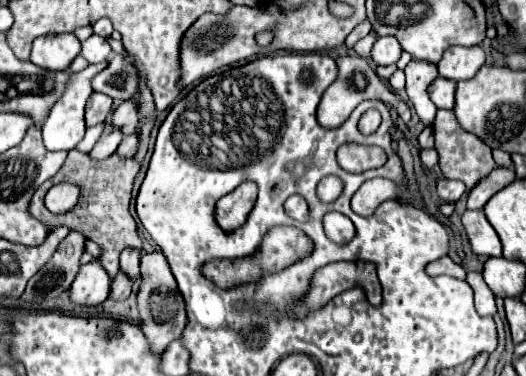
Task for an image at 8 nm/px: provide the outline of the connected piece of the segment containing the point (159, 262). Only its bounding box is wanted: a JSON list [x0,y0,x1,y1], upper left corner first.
[138,253,186,353]

